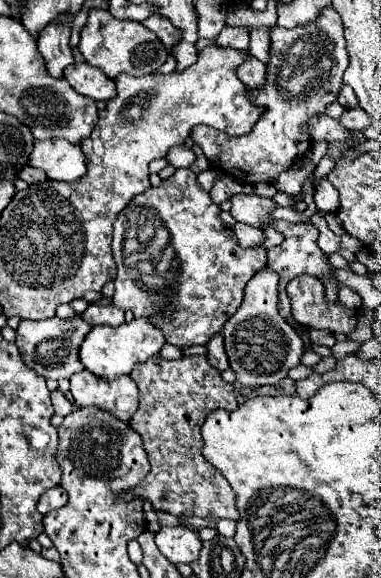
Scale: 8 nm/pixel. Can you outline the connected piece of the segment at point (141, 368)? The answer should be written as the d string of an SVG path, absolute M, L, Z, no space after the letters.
M156 355L136 365L130 377L140 389L140 407L130 425L140 433L152 465L142 485L132 489L130 495L148 499L154 509L168 511L172 515L198 515L204 519L230 517L238 521L236 495L232 493L226 477L204 461L204 441L200 435L200 427L212 411L232 411L238 407L232 385L222 381L220 371L214 369L204 355L182 357L178 361L166 361Z

